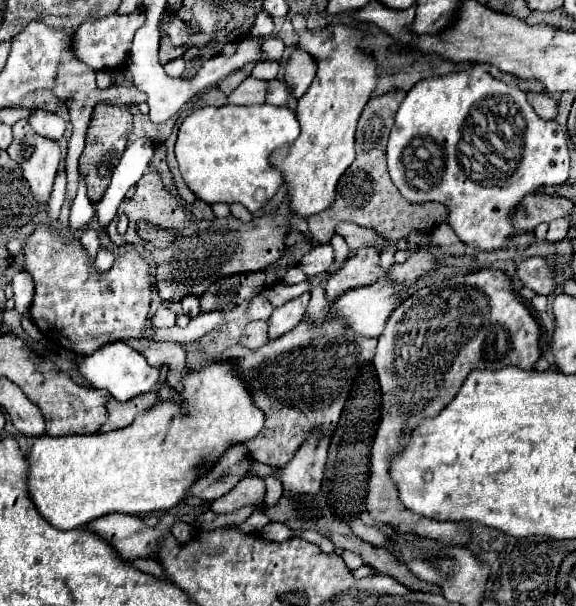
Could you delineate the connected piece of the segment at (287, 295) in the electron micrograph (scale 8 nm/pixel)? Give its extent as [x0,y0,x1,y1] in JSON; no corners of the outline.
[260,281,310,307]

